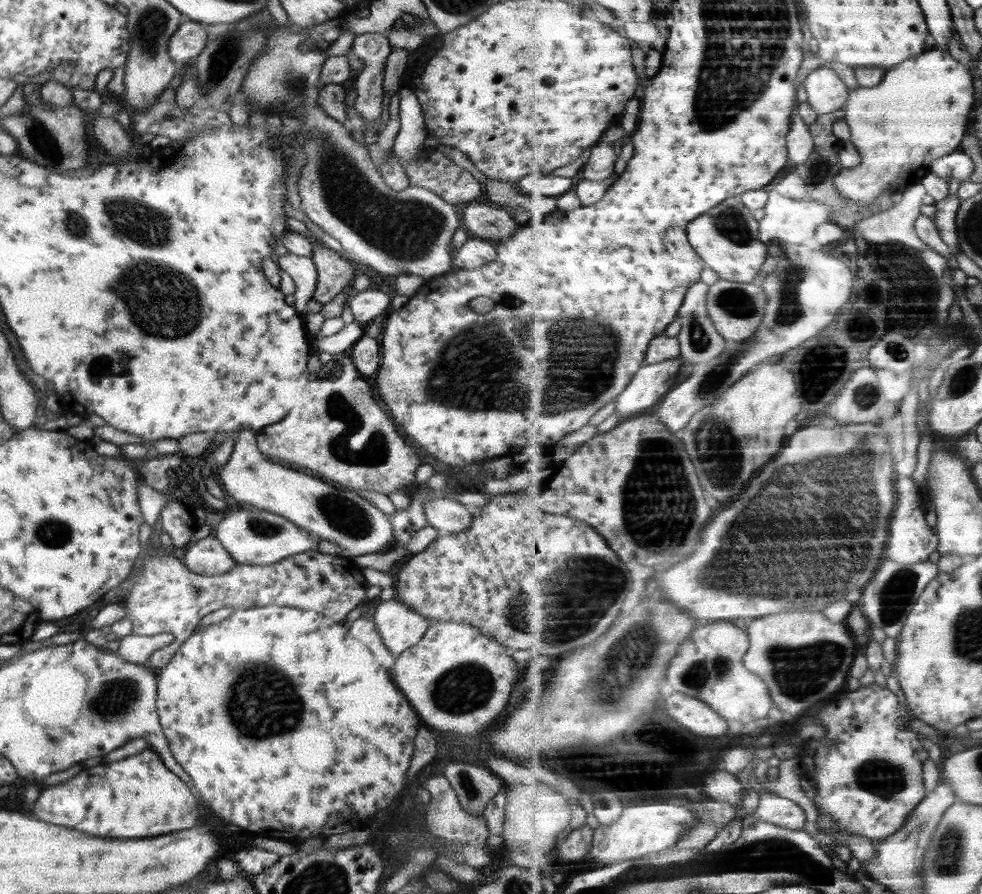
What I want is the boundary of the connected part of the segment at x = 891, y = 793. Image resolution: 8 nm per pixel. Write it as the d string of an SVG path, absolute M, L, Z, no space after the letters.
M877 682L869 686L862 685L816 716L814 722L826 727L827 735L822 742L812 742L806 760L801 761L806 762L803 765L805 775L811 775L818 788L814 800L817 808L834 818L834 822L838 822L844 832L872 838L876 844L884 842L902 830L912 812L924 802L928 794L924 784L924 766L930 760L930 754L922 743L922 738L926 736L908 728L909 721L914 717L909 706L902 706L892 690Z

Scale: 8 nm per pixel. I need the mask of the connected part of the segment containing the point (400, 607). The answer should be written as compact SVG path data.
M401 600L377 602L374 625L384 646L397 659L404 650L413 647L428 629L429 620L405 605Z

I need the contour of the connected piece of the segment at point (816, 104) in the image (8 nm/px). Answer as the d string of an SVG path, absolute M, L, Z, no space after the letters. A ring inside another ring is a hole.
M830 65L812 71L805 83L810 104L820 115L846 109L851 90Z

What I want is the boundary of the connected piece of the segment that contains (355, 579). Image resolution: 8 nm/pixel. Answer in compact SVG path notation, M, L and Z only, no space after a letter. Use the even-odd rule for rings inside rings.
M150 549L146 558L142 560L142 570L136 574L133 568L133 573L118 586L119 588L122 590L122 599L119 602L126 608L123 619L132 622L133 634L166 635L170 638L168 645L154 650L148 659L147 665L161 669L168 664L180 645L199 630L201 619L215 610L224 607L232 607L234 610L268 605L291 606L317 611L323 616L333 618L333 622L345 623L347 614L365 600L368 585L362 576L361 568L351 559L321 554L320 550L314 549L294 554L292 557L284 558L268 566L239 564L229 572L218 576L195 574L180 558L171 556L170 551Z

